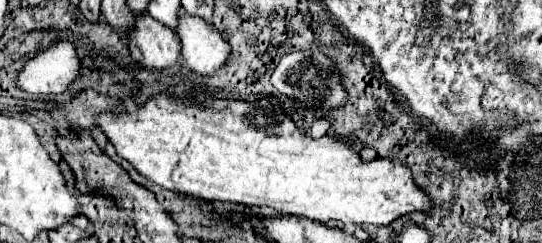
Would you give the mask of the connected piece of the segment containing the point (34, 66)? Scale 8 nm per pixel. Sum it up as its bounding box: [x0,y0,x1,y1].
[17,40,79,94]

